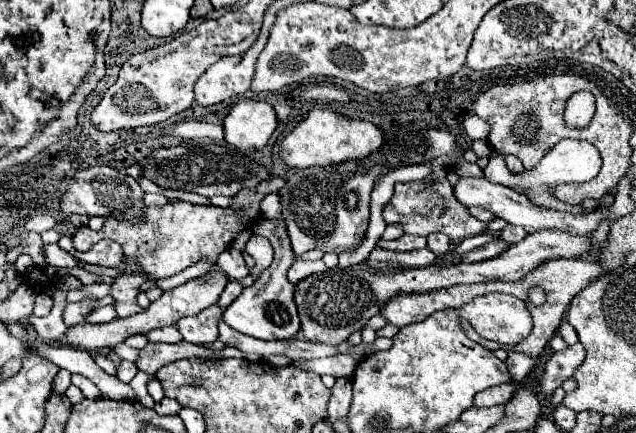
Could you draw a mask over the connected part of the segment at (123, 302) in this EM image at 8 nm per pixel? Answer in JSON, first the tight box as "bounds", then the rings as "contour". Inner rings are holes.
{"bounds":[72,177,284,317],"contour":[[[272,177],[270,181],[260,183],[260,189],[246,189],[234,195],[232,203],[238,203],[246,207],[246,213],[236,213],[232,207],[222,209],[222,207],[208,207],[208,205],[194,205],[180,201],[178,205],[164,205],[164,207],[146,207],[144,211],[144,221],[140,219],[138,223],[122,221],[122,219],[106,219],[104,227],[100,231],[92,231],[90,227],[78,227],[76,233],[72,235],[74,248],[80,252],[87,252],[96,245],[100,239],[112,239],[118,241],[124,249],[124,267],[118,267],[122,275],[118,275],[112,283],[110,297],[114,297],[114,309],[118,317],[128,317],[138,311],[143,311],[136,302],[136,297],[140,293],[140,285],[148,279],[156,277],[170,277],[180,273],[182,269],[190,267],[202,257],[208,259],[218,259],[218,255],[234,241],[234,237],[250,225],[258,215],[260,215],[260,201],[266,193],[280,191],[284,187],[284,179]]]}

